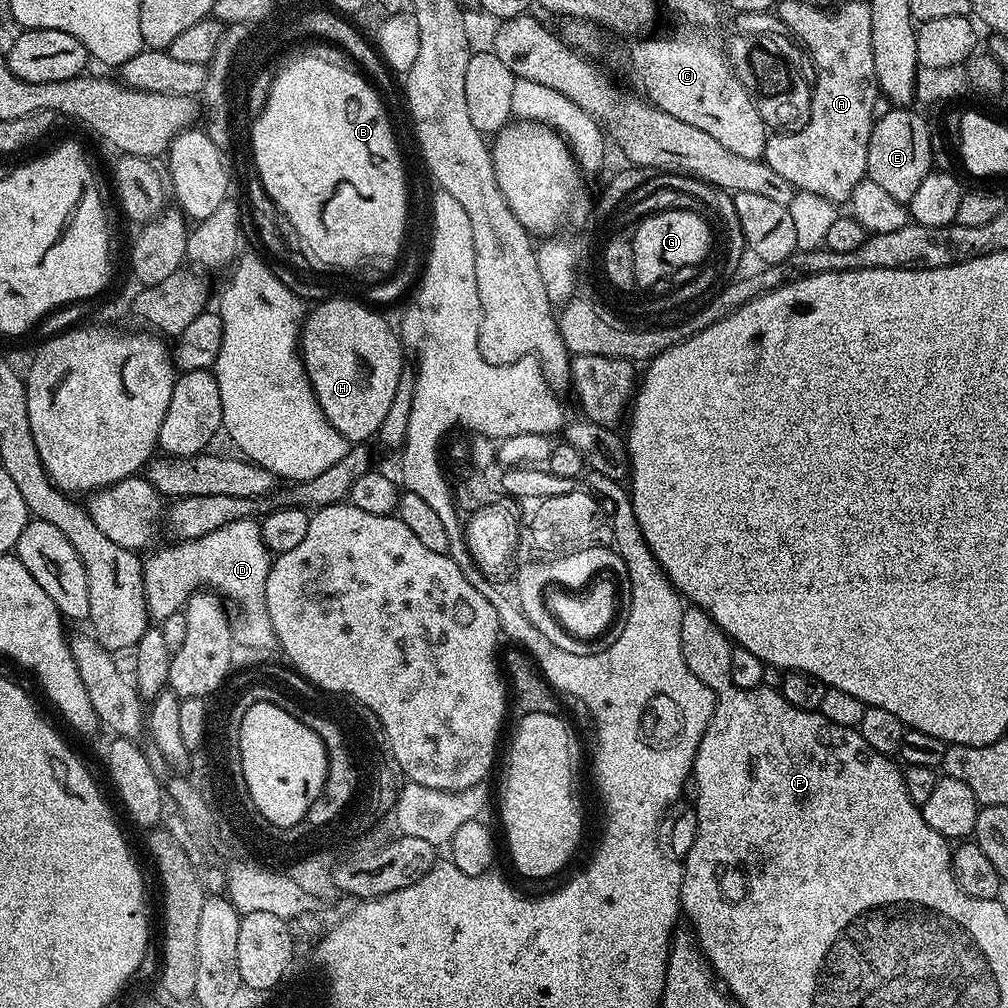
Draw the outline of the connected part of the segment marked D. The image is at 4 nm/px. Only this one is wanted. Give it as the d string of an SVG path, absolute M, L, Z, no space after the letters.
M253 517L246 519L236 519L228 522L226 526L219 527L218 530L211 531L210 534L201 536L196 540L181 540L184 546L184 570L192 576L192 586L195 590L210 587L220 593L225 599L236 602L242 612L240 618L233 619L232 641L240 646L249 648L261 648L277 653L280 649L277 634L274 633L273 623L270 622L269 608L265 606L266 598L266 578L272 568L274 559L273 553L269 551L261 536L260 523Z

